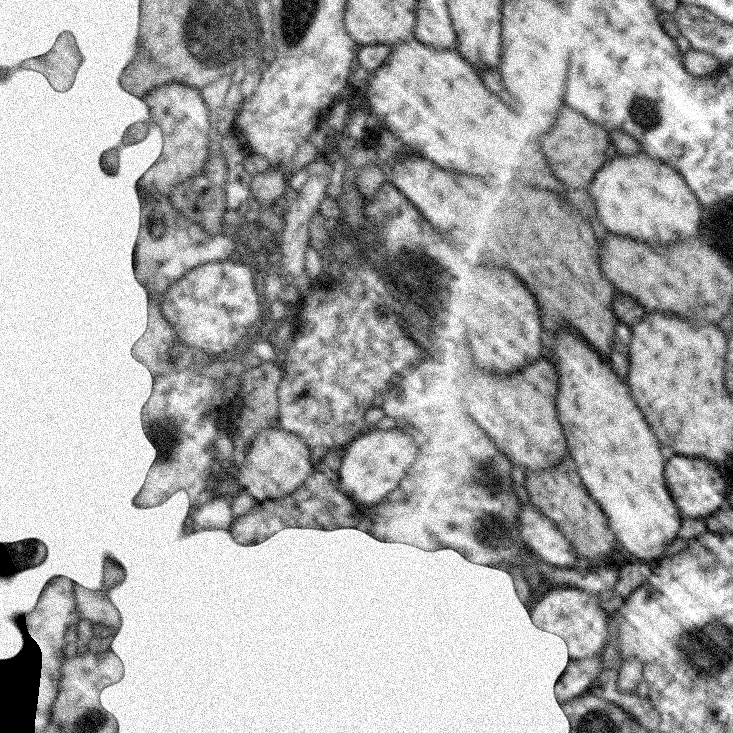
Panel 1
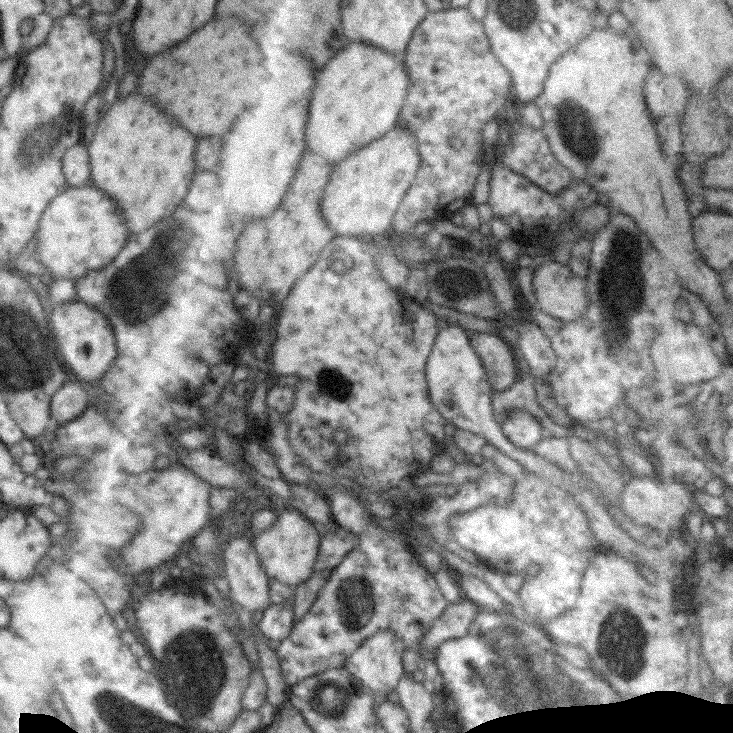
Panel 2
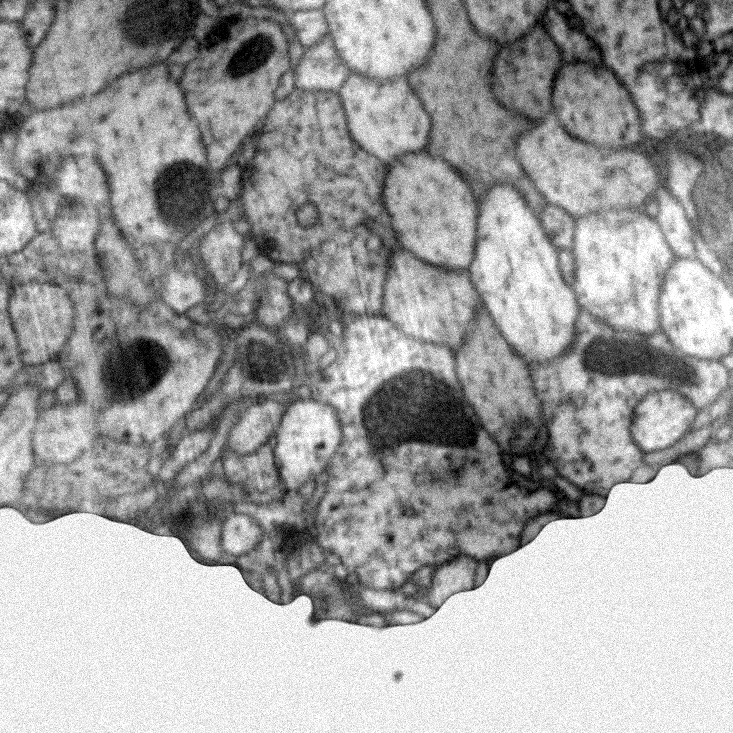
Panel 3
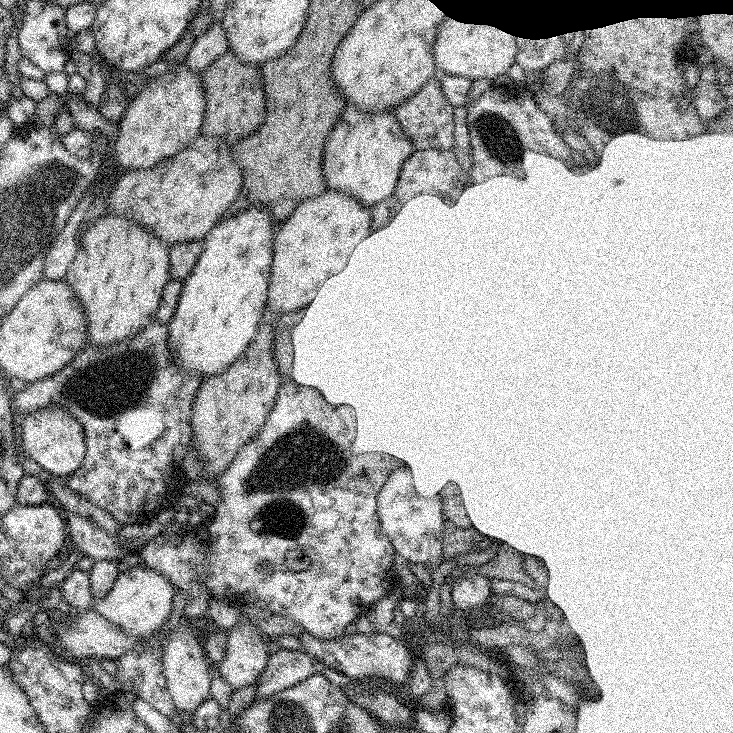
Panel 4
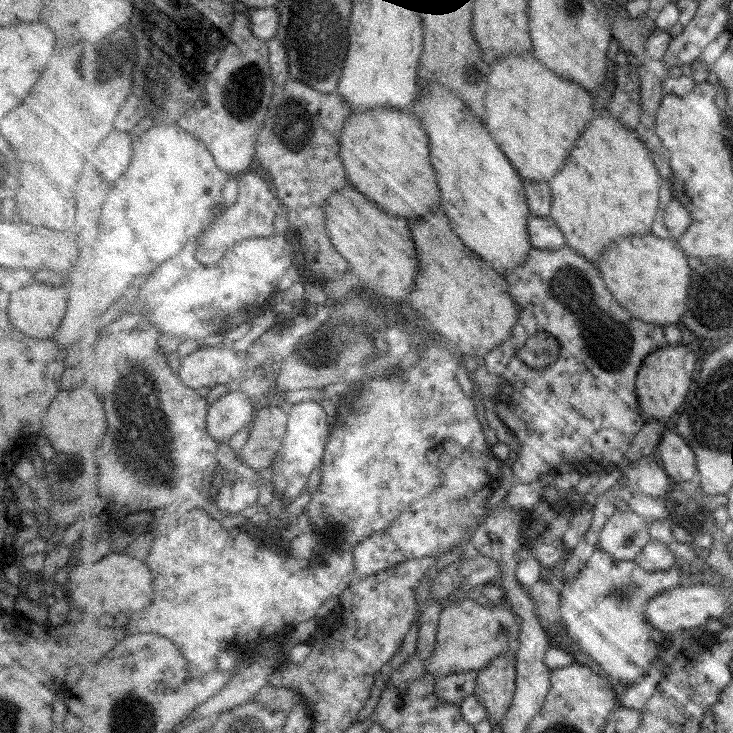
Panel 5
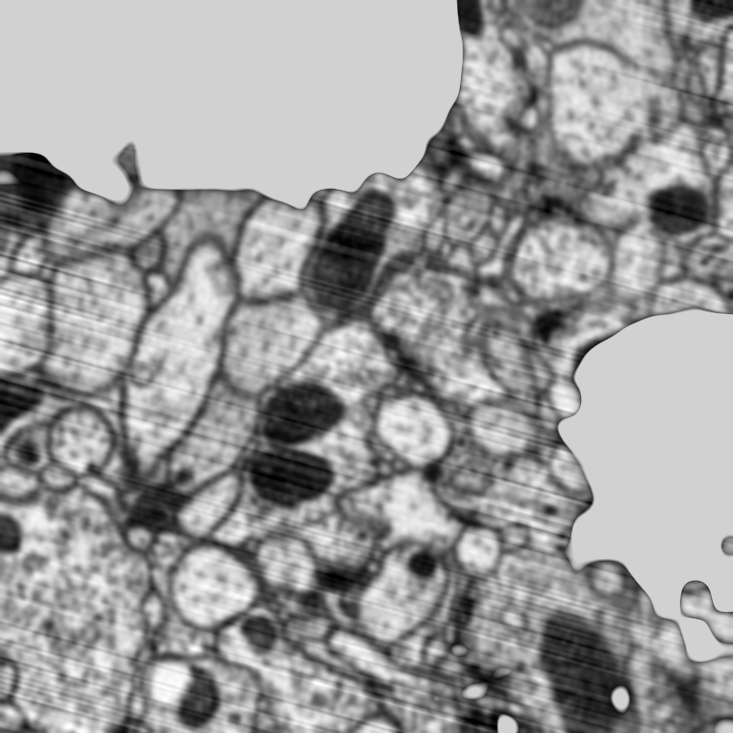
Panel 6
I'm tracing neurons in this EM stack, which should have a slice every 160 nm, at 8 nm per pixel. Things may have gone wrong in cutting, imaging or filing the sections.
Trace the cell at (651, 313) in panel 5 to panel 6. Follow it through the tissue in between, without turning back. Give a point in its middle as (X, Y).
(6, 331)

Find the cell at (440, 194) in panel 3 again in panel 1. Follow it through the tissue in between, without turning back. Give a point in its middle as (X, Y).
(506, 324)

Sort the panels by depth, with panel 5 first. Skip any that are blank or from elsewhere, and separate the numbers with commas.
5, 2, 4, 3, 6, 1

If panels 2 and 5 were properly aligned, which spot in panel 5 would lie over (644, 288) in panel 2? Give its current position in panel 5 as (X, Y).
(113, 361)

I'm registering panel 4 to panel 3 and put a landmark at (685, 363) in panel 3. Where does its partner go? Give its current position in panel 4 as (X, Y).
(38, 392)

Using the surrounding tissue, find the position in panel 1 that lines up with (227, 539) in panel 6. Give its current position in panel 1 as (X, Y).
(557, 589)

